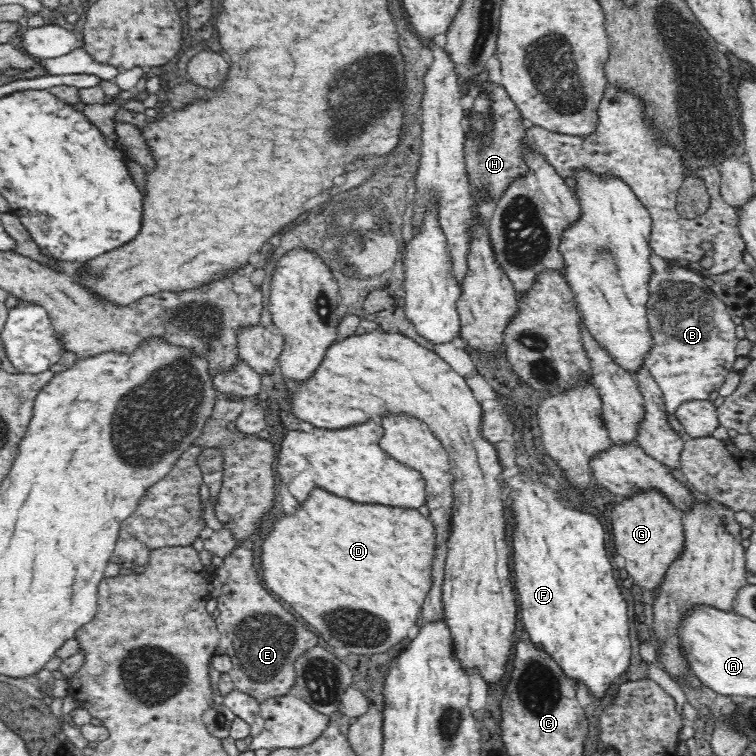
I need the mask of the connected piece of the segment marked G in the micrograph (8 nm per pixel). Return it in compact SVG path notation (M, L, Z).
M642 489L626 498L619 498L612 510L614 548L625 560L625 569L640 588L654 590L662 584L668 567L684 548L683 512L675 508L664 493Z

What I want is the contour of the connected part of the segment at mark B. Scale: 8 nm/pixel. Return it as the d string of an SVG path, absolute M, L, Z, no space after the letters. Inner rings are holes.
M685 258L668 261L670 267L662 272L652 271L649 280L649 299L647 302L647 319L652 335L651 349L645 356L645 367L655 378L663 393L665 412L675 413L680 404L690 400L709 400L710 394L718 391L724 384L726 376L733 372L737 347L736 324L728 307L710 290L712 279L707 274L697 274L688 268Z

